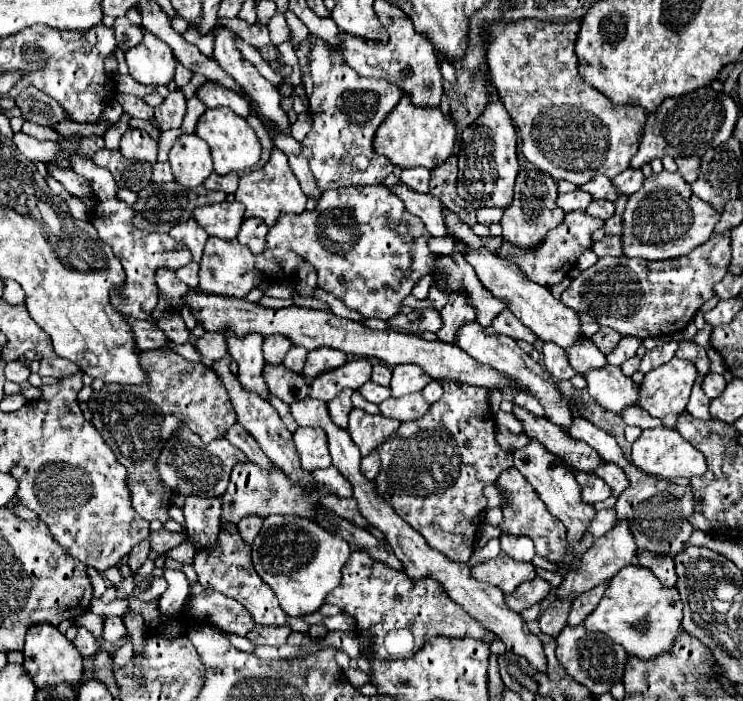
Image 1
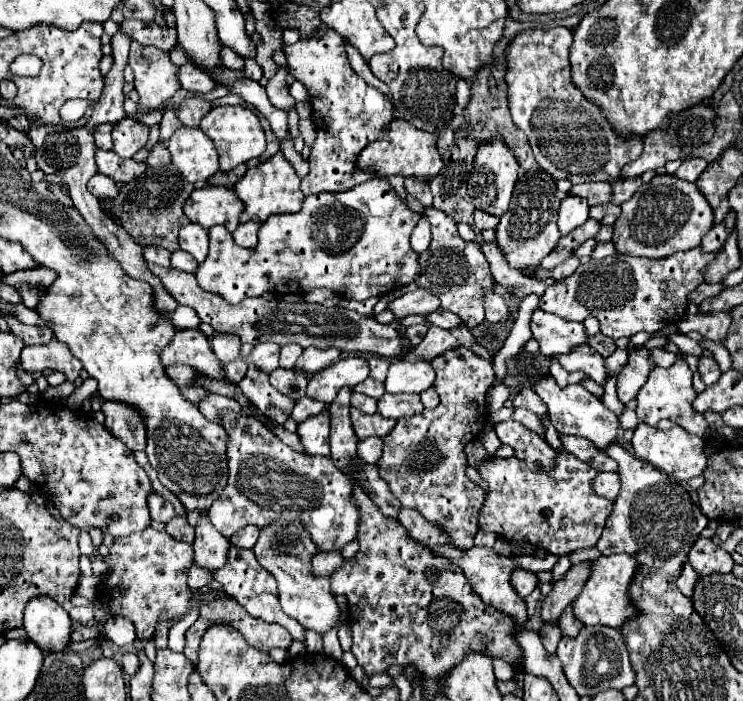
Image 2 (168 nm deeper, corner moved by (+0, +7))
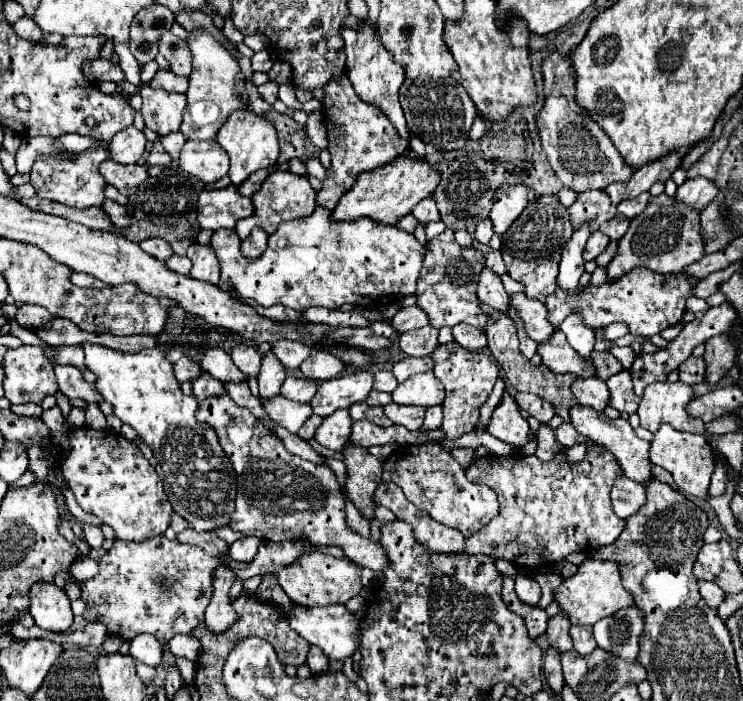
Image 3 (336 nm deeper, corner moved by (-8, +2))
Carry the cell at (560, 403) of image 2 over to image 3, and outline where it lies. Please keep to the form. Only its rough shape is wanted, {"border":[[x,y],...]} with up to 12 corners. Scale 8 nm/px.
{"border":[[572,406],[578,434],[612,452],[622,472],[652,478],[648,448],[628,420]]}

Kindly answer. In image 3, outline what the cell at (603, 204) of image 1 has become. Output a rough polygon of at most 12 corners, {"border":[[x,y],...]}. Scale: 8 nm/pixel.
{"border":[[616,214],[600,226],[608,238],[620,240],[626,234],[628,218]]}

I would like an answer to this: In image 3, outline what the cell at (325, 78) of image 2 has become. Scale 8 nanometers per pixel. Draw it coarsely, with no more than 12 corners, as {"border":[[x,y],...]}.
{"border":[[348,74],[324,90],[330,168],[316,202],[334,210],[360,172],[408,148]]}

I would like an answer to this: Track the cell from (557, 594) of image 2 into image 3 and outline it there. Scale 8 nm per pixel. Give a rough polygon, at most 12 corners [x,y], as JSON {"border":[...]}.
{"border":[[564,612],[548,620],[550,646],[572,650],[570,622]]}

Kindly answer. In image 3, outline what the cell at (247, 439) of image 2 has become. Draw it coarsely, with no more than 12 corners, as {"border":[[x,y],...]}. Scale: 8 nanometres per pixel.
{"border":[[230,396],[196,418],[236,470],[228,528],[338,546],[374,572],[378,542],[348,528],[338,478],[288,454]]}

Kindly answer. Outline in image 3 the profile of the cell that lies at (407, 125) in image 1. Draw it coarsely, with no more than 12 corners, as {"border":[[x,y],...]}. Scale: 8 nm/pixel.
{"border":[[422,158],[368,170],[332,218],[396,224],[428,198],[440,174]]}

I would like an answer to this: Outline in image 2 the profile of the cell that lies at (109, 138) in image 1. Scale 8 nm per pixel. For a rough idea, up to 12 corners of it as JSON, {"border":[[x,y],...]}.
{"border":[[110,123],[94,127],[96,149],[112,149]]}

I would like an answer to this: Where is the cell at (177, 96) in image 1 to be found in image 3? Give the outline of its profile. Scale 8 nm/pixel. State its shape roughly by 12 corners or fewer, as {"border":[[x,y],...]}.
{"border":[[182,132],[166,134],[162,138],[166,152],[178,162],[180,148],[186,138]]}

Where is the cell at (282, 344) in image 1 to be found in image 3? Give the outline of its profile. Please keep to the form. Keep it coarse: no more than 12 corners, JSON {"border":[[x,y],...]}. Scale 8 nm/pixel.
{"border":[[270,350],[258,374],[260,398],[278,394],[286,368]]}

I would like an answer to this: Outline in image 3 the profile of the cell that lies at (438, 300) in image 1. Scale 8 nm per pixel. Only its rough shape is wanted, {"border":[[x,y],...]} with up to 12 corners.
{"border":[[420,306],[400,308],[392,318],[394,330],[408,332],[428,326]]}

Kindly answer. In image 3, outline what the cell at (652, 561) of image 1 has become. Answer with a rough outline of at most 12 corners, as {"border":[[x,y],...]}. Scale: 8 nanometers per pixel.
{"border":[[698,582],[700,596],[710,608],[718,608],[724,600],[712,582]]}

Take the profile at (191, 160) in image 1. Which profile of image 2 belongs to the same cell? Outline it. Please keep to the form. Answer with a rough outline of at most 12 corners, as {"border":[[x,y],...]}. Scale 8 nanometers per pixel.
{"border":[[180,127],[168,141],[172,163],[190,181],[218,171],[212,139]]}

